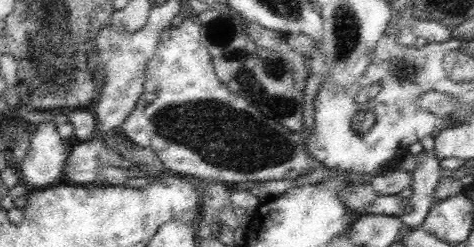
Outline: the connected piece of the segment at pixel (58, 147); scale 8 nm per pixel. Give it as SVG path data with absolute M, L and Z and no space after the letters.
M53 119L39 123L31 135L29 151L19 167L22 181L38 189L62 181L60 176L69 154L63 142Z

